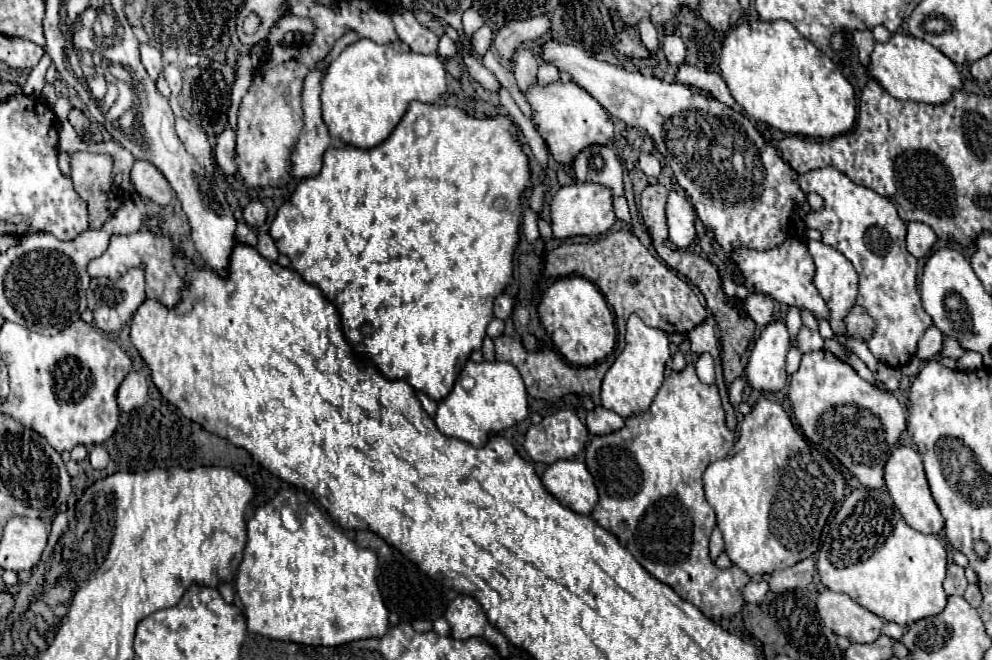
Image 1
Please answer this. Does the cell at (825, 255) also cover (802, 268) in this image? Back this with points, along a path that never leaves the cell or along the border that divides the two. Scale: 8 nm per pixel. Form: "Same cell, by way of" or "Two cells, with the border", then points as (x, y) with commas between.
Two cells, with the border (805, 242), (808, 255), (811, 255), (812, 263), (815, 265), (812, 283), (816, 291), (821, 295), (821, 298), (826, 302), (829, 311), (827, 319)

